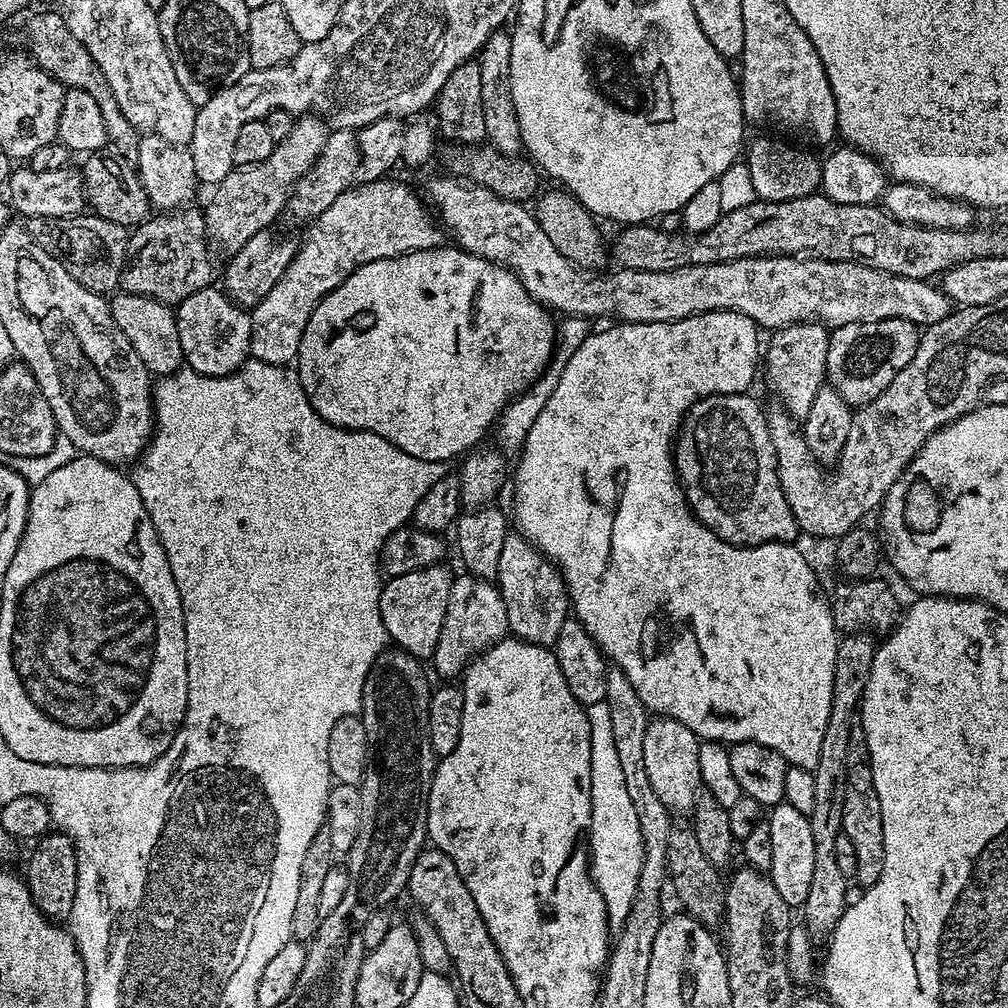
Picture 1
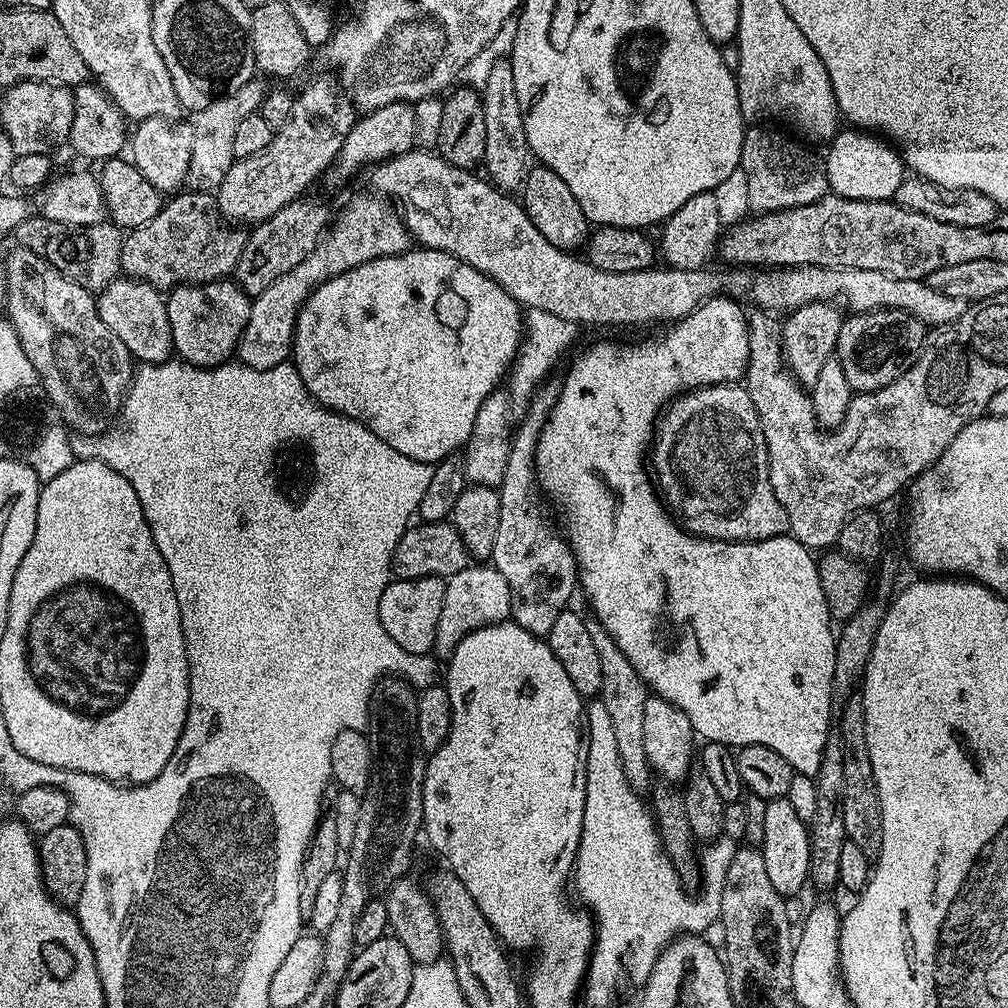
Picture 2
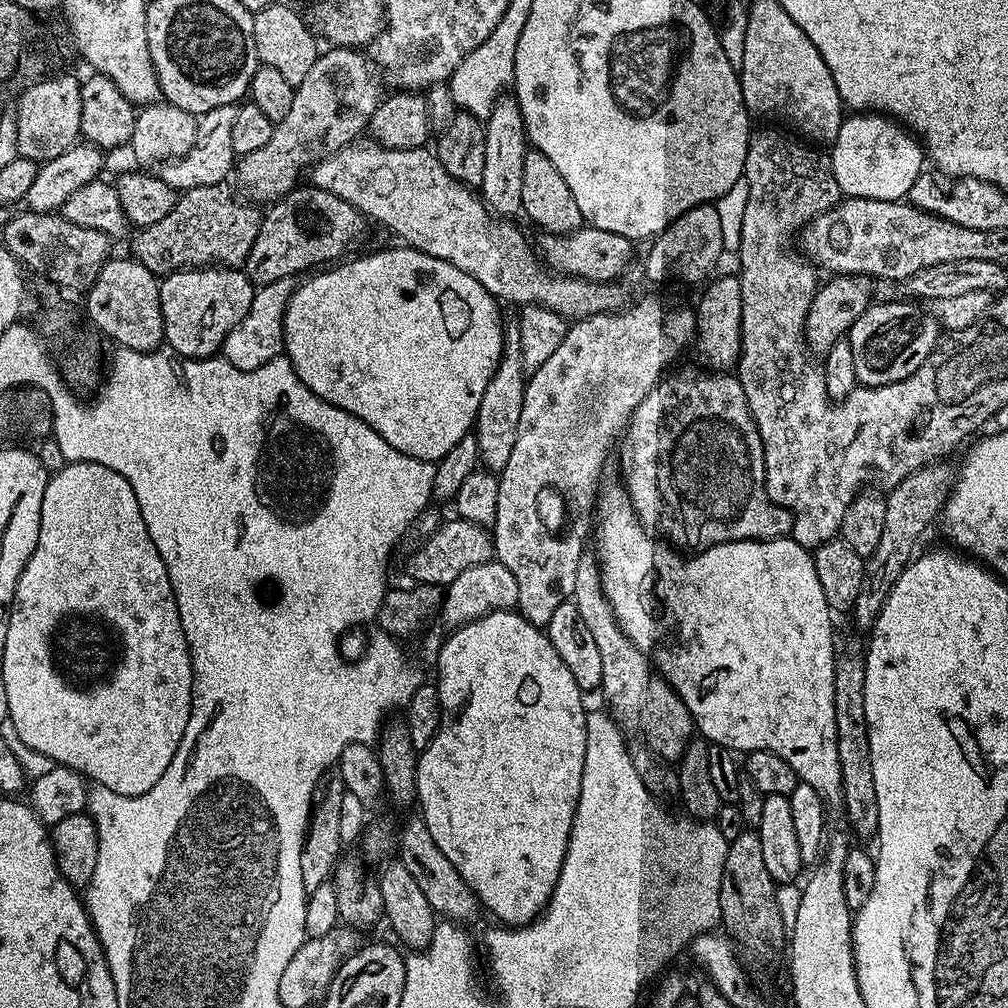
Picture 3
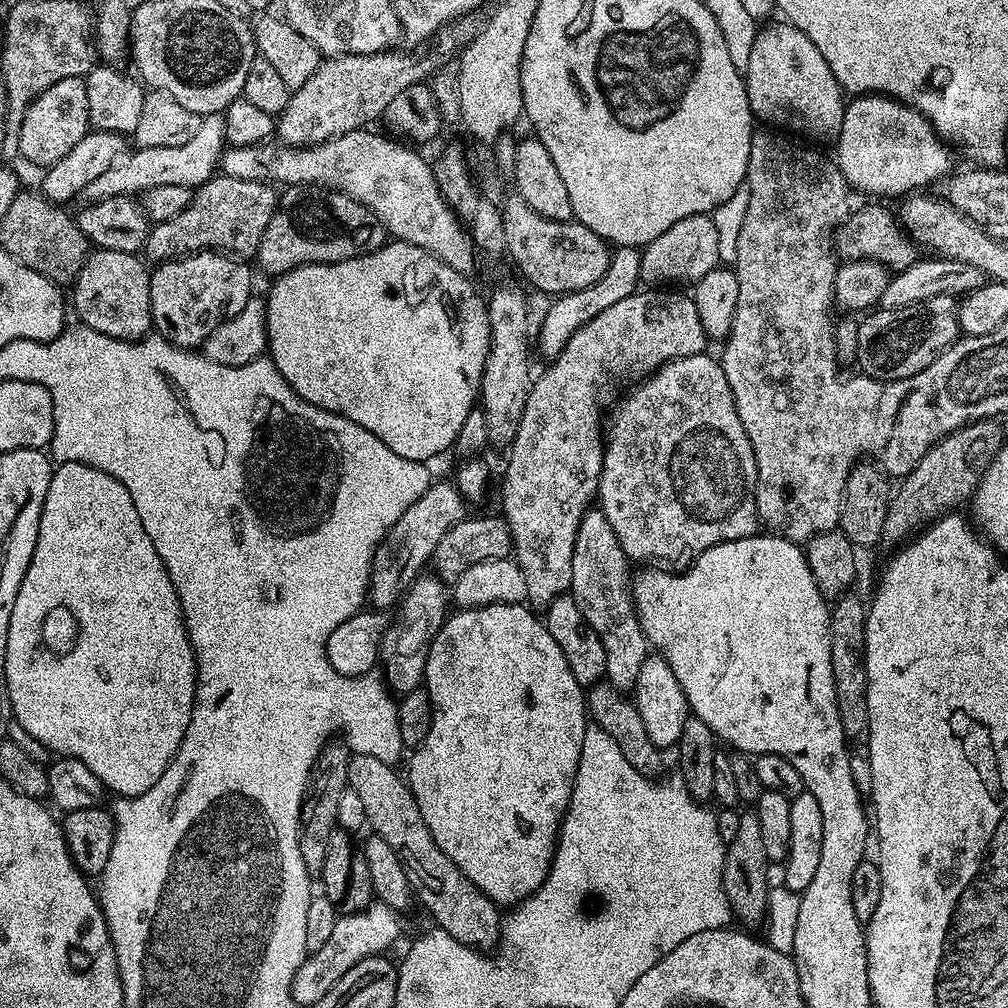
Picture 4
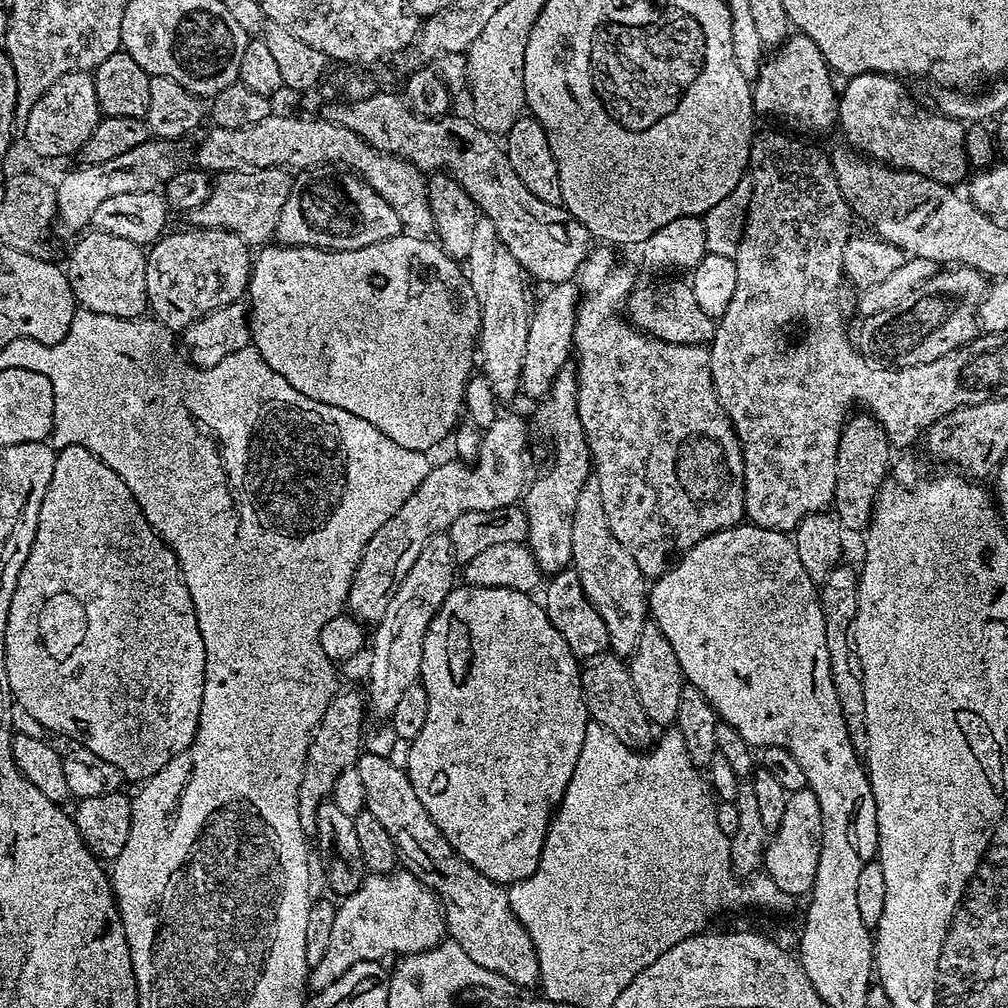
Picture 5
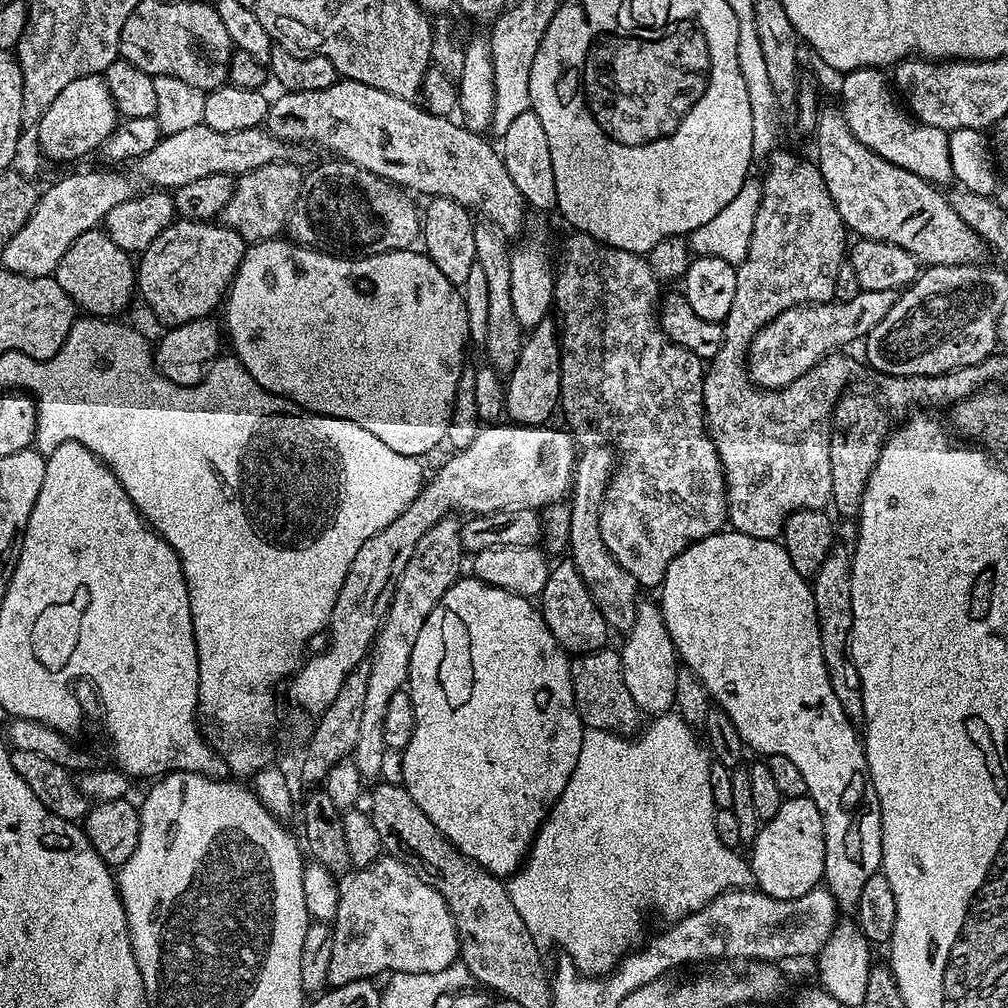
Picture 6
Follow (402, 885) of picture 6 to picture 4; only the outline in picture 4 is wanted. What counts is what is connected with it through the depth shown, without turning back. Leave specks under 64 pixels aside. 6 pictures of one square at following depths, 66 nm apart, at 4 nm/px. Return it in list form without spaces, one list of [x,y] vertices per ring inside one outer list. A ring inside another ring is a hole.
[[[373,902],[360,912],[349,912],[337,918],[326,944],[317,952],[309,952],[302,966],[298,966],[292,983],[294,1002],[302,1006],[316,1005],[319,1000],[326,998],[328,991],[339,982],[342,974],[346,974],[346,970],[367,956],[387,953],[387,948],[400,936],[400,918],[399,911],[381,902]]]

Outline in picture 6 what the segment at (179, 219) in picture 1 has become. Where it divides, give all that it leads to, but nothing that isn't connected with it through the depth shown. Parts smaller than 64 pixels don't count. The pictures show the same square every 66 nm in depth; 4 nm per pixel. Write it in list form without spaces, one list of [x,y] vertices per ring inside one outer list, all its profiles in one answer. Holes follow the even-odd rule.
[[[277,162],[274,164],[267,164],[266,166],[258,166],[252,172],[245,172],[235,181],[234,187],[232,189],[232,197],[230,202],[226,202],[224,211],[222,213],[222,223],[226,228],[233,228],[233,230],[240,235],[249,245],[261,244],[264,240],[275,240],[281,235],[288,227],[288,219],[290,214],[294,210],[294,202],[300,197],[300,187],[304,184],[305,173],[303,171],[299,172],[294,165],[288,164],[289,162]]]

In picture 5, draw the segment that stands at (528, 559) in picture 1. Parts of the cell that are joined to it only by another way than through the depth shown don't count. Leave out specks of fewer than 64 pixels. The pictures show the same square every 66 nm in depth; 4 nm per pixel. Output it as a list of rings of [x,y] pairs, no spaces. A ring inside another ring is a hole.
[[[676,278],[671,282],[656,282],[653,288],[637,287],[628,298],[626,316],[632,327],[664,344],[684,344],[686,347],[711,345],[717,321],[698,306],[691,283]],[[571,367],[561,368],[547,396],[535,408],[531,423],[535,435],[537,432],[552,447],[552,465],[529,483],[522,497],[522,509],[528,523],[526,547],[541,573],[555,574],[571,565],[574,506],[582,486],[594,472],[592,452],[588,449],[576,409],[576,373]]]

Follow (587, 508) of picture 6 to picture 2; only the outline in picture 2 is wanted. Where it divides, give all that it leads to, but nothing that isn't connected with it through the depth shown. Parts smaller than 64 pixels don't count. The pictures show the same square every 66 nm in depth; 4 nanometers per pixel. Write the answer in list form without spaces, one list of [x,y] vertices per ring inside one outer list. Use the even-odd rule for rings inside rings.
[[[588,620],[590,638],[594,641],[594,651],[598,653],[598,663],[602,665],[602,690],[598,699],[604,703],[610,713],[610,722],[614,726],[614,739],[618,746],[618,758],[622,758],[622,772],[635,792],[644,794],[650,788],[650,769],[646,758],[646,741],[644,741],[644,715],[649,698],[648,686],[644,679],[630,666],[630,658],[618,650],[618,642],[606,634],[599,620]]]

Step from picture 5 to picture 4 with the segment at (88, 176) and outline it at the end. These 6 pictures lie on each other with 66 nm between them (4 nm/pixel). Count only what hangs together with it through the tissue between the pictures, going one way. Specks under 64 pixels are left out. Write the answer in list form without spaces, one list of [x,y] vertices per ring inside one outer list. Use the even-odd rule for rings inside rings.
[[[223,115],[203,117],[194,138],[190,138],[190,142],[182,142],[182,146],[137,147],[136,152],[129,151],[112,164],[106,174],[90,182],[86,189],[87,199],[93,201],[110,196],[142,194],[154,186],[186,186],[195,190],[217,171],[225,147]]]

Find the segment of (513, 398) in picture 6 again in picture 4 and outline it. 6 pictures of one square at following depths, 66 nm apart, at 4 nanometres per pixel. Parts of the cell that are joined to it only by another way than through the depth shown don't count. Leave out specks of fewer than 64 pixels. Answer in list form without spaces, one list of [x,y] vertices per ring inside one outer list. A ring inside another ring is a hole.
[[[619,246],[613,251],[612,261],[606,274],[594,286],[586,286],[582,290],[574,290],[557,295],[552,301],[550,310],[546,310],[546,318],[538,326],[540,332],[540,352],[545,356],[545,361],[552,361],[570,342],[570,338],[583,324],[590,322],[606,306],[614,306],[614,302],[622,302],[632,292],[637,291],[641,283],[640,278],[640,248]]]

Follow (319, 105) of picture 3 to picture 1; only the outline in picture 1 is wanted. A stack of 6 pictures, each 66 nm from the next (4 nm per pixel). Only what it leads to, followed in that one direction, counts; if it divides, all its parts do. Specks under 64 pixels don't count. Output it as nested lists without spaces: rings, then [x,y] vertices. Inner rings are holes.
[[[306,114],[293,123],[289,137],[276,144],[266,162],[233,167],[232,172],[211,189],[208,208],[203,209],[209,241],[217,249],[225,248],[225,253],[231,254],[246,246],[254,234],[271,229],[272,222],[287,209],[298,178],[317,160],[329,135],[329,125],[321,117]]]

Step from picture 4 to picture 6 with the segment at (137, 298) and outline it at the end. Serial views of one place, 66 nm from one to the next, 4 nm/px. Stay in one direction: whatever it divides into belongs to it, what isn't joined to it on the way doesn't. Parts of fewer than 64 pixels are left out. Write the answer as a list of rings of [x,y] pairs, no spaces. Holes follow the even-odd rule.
[[[93,230],[91,232],[83,232],[76,241],[70,246],[70,250],[66,250],[66,254],[62,254],[62,262],[58,262],[54,278],[58,282],[58,286],[62,286],[62,290],[66,290],[66,294],[71,298],[77,309],[86,311],[96,318],[116,318],[119,312],[124,312],[131,302],[132,296],[137,295],[136,286],[136,264],[133,257],[129,253],[124,252],[117,246],[113,240],[108,237],[107,231]]]

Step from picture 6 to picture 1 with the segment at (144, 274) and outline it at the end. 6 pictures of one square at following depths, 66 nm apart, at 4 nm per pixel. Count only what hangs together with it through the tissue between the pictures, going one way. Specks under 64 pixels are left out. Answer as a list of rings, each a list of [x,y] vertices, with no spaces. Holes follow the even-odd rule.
[[[216,286],[191,292],[185,300],[175,305],[174,311],[184,364],[198,374],[228,376],[240,371],[241,366],[250,359],[251,311],[236,304],[227,292]]]

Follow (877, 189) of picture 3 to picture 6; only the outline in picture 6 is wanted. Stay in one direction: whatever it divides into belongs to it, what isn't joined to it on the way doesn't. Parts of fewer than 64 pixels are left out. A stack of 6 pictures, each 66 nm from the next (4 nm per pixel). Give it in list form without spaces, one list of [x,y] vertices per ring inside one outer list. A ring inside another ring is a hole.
[[[859,68],[845,75],[839,99],[844,100],[842,111],[854,138],[872,150],[874,154],[880,155],[886,162],[905,168],[911,174],[917,175],[918,178],[932,185],[944,186],[942,184],[953,183],[954,175],[948,145],[949,133],[942,131],[938,126],[926,126],[921,120],[916,119],[898,99],[897,93],[890,87],[889,77],[887,80],[884,74],[879,68]]]

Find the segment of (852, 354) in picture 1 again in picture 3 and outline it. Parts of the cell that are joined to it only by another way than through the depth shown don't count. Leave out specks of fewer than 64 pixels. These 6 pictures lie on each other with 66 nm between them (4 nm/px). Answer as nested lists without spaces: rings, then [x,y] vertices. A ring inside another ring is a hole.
[[[892,300],[889,304],[873,302],[848,329],[846,338],[850,342],[850,351],[854,354],[854,374],[857,381],[866,388],[881,388],[894,382],[902,382],[902,378],[910,378],[942,339],[942,325],[931,311],[919,308],[916,304],[903,304],[900,300]]]

